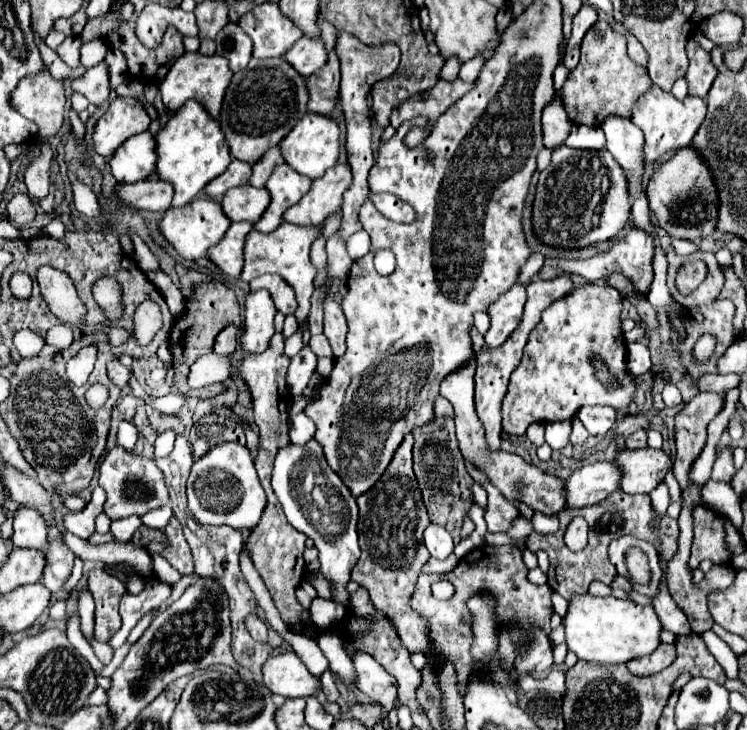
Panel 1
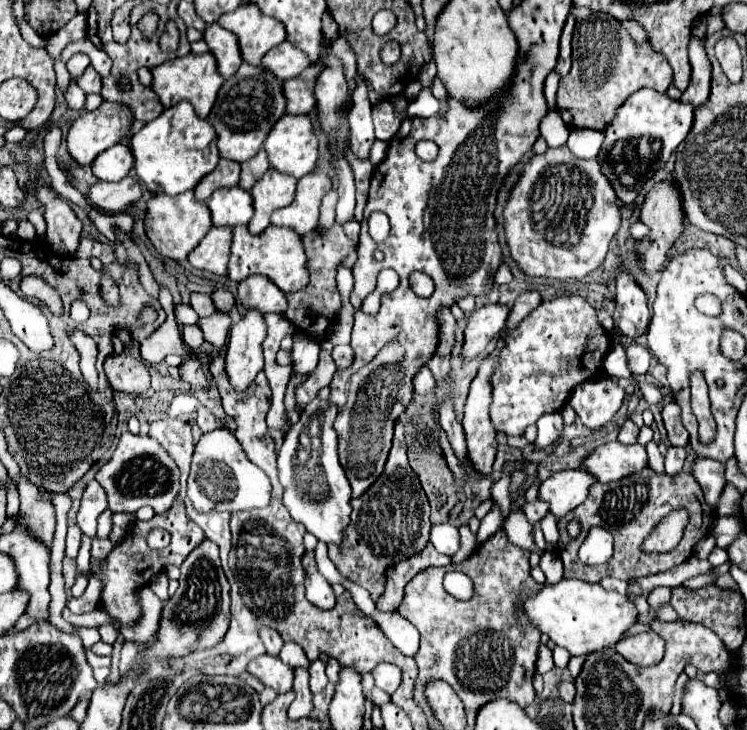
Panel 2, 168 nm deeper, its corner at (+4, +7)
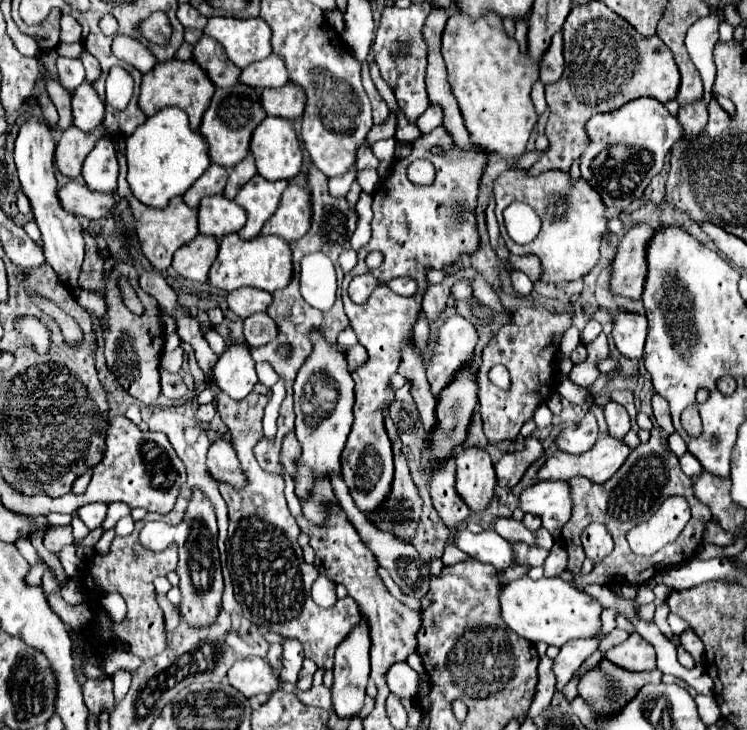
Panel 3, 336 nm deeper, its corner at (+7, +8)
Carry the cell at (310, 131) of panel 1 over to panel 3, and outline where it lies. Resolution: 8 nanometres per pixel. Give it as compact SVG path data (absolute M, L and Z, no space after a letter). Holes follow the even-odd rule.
M267 116L253 132L251 154L255 156L259 176L267 180L295 178L301 172L303 154L293 120Z

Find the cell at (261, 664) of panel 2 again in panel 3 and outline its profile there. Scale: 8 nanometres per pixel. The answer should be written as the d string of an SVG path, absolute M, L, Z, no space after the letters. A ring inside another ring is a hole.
M245 658L235 662L229 670L229 684L247 698L253 698L261 692L271 694L281 688L279 676L263 658Z

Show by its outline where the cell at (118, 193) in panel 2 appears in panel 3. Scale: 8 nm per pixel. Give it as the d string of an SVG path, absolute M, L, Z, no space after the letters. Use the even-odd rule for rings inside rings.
M69 180L59 190L59 202L75 216L99 220L115 208L115 192L93 192L89 186Z

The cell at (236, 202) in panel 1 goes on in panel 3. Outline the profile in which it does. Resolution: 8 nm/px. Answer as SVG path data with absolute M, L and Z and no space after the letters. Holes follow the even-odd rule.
M223 194L205 196L199 204L199 232L215 238L223 238L231 232L243 228L247 216L235 200L225 198Z

